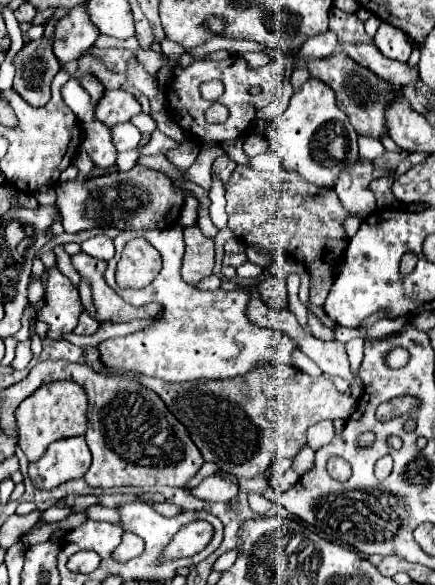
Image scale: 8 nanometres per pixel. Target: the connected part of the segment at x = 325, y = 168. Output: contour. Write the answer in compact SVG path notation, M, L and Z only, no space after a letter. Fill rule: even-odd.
M308 78L290 98L286 112L266 124L264 138L268 140L270 150L276 150L280 156L284 170L298 172L308 182L324 188L332 188L332 180L336 180L338 172L358 156L356 130L348 122L348 116L338 108L332 88L316 78Z

